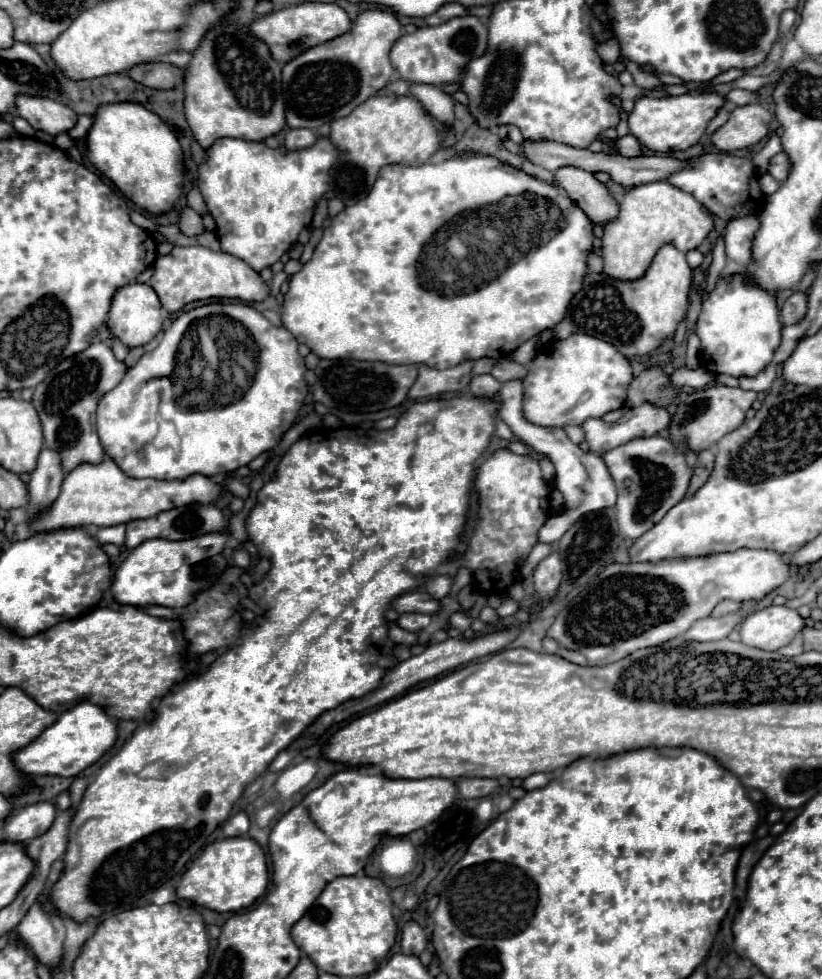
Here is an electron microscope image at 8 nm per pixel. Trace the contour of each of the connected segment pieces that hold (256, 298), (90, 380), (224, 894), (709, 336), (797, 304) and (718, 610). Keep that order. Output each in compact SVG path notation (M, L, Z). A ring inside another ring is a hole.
M176 246L168 256L160 256L154 262L154 270L156 272L150 278L150 286L156 290L156 294L160 294L160 302L168 312L178 312L186 304L206 298L238 298L242 302L262 302L270 296L268 284L244 260L232 254L212 252L204 246Z
M92 342L84 352L62 360L44 382L34 388L32 406L36 408L42 432L44 432L44 446L56 450L60 458L64 458L64 472L74 470L80 462L102 462L104 448L96 434L96 406L100 396L110 392L126 374L124 362L116 360L112 348L104 342ZM72 396L78 396L72 402Z
M248 836L222 838L208 844L202 854L190 864L178 884L178 898L192 900L198 906L216 912L236 912L252 906L264 896L268 886L268 866L260 844Z
M744 274L720 276L714 290L702 302L696 334L700 338L700 366L712 374L754 376L764 370L780 346L780 310L774 292L760 288Z
M794 292L782 306L782 322L784 326L802 322L804 314L806 314L806 294Z
M722 600L722 602L712 610L712 616L714 616L714 618L720 618L720 616L724 616L724 614L734 614L736 610L740 610L740 606L742 606L742 604L738 604L738 602Z

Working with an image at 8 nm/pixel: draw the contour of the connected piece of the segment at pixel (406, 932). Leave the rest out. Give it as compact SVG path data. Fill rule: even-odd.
M408 922L402 928L402 940L400 940L400 944L402 944L402 952L404 954L416 954L416 956L420 956L426 950L428 940L426 940L424 930L416 922Z

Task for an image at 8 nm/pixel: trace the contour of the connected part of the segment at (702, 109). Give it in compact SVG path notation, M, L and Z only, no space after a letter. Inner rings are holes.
M710 92L710 94L682 94L682 96L642 96L636 100L634 110L628 116L630 132L640 140L642 146L658 152L678 152L688 150L698 144L702 134L706 132L708 122L718 114L718 110L726 104L726 96Z

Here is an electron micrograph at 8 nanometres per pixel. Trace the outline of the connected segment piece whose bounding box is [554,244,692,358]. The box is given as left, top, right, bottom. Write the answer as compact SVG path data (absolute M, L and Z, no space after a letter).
M662 246L648 272L634 282L618 282L604 274L588 274L582 290L574 296L566 318L554 326L558 338L588 334L616 346L626 358L644 356L674 338L678 324L686 320L688 294L692 290L692 268L674 246Z

